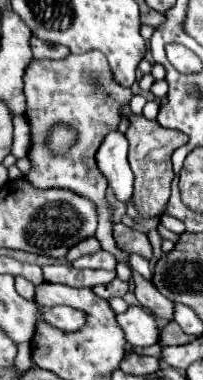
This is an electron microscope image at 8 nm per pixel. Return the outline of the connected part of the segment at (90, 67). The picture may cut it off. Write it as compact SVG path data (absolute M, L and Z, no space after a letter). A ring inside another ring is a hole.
M91 50L85 54L69 54L61 60L33 60L29 64L25 74L25 98L27 98L27 122L31 128L31 146L27 152L27 158L31 160L31 170L25 174L25 178L41 188L65 188L71 190L87 200L91 200L97 208L99 226L95 232L95 238L101 242L101 248L111 252L117 262L129 266L129 254L117 248L111 228L113 228L113 208L105 196L107 192L107 180L103 172L99 172L95 152L99 150L99 144L103 142L103 136L117 128L121 120L121 108L125 108L131 102L131 90L115 84L111 76L111 68L99 50ZM65 122L71 124L75 130L79 130L77 144L63 156L51 156L43 142L45 132L55 124Z

